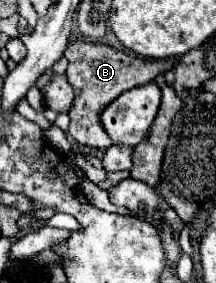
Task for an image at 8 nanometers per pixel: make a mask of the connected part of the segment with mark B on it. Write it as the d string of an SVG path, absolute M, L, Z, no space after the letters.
M72 40L66 48L68 58L68 70L66 78L74 88L74 102L70 108L70 136L83 146L90 146L97 149L107 149L112 145L108 140L108 132L104 132L104 126L100 126L100 116L104 108L116 100L122 92L144 86L148 82L154 82L158 74L164 74L172 70L178 60L142 60L136 56L128 56L124 52L118 52L104 44L92 44L86 40Z

